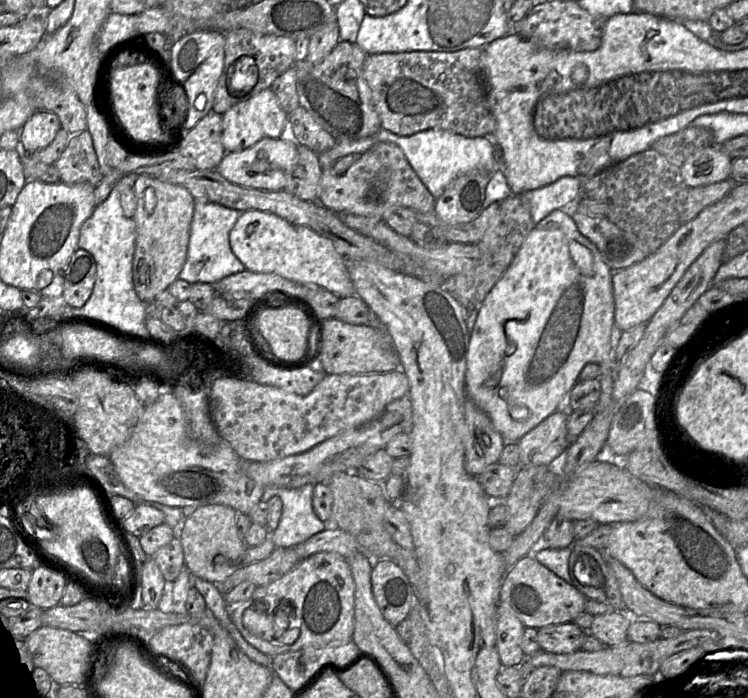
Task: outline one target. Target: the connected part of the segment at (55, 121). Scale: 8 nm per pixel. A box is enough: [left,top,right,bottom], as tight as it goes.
[19,111,61,154]

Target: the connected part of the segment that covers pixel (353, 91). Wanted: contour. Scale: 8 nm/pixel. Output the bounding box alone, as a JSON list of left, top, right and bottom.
[295,41,381,142]

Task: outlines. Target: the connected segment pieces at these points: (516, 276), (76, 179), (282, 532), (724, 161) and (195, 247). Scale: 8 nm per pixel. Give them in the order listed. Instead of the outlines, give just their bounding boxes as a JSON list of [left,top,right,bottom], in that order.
[[466,209,622,444],[55,130,103,186],[261,484,326,548],[680,144,732,188],[178,199,247,285]]

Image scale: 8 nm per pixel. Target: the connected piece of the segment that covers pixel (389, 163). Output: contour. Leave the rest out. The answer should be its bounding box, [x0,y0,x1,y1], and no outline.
[317,142,436,219]

